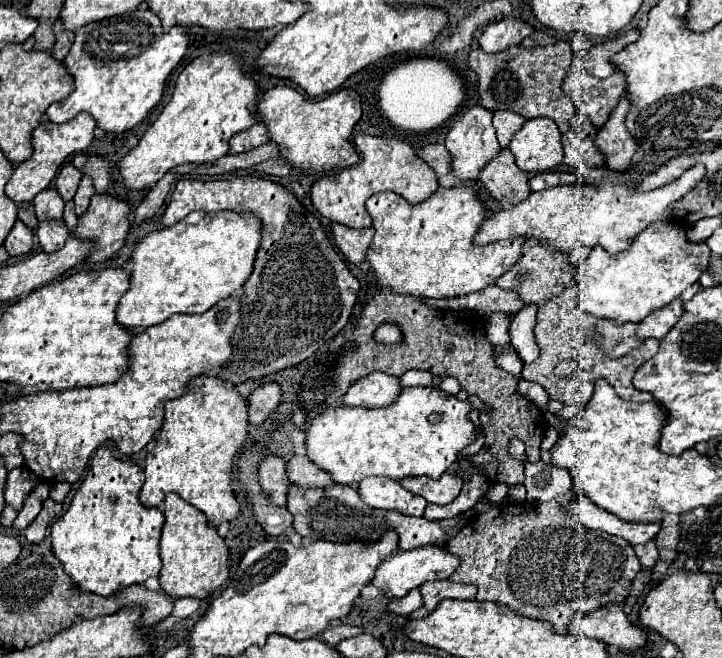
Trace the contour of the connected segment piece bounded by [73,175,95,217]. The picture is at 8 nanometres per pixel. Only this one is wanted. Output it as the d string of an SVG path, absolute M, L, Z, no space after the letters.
M83 175L83 179L81 179L81 185L79 185L79 189L77 189L75 197L73 197L73 203L75 203L75 213L77 213L77 217L81 217L81 215L87 211L87 207L89 207L89 199L91 199L91 195L93 195L93 193L95 193L95 189L93 189L91 177Z

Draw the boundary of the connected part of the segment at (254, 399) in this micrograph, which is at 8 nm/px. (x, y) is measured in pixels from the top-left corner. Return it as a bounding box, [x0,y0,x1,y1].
[249,381,281,425]

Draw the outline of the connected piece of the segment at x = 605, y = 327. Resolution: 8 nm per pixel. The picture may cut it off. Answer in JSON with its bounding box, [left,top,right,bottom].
[595,319,645,357]

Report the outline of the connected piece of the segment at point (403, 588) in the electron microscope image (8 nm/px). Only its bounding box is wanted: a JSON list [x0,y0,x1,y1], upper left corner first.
[371,545,461,597]

